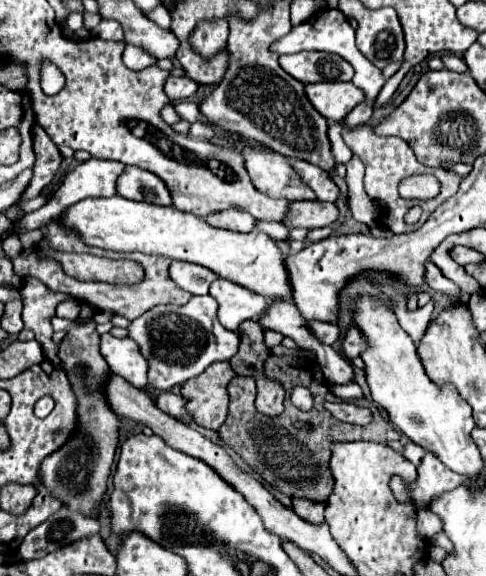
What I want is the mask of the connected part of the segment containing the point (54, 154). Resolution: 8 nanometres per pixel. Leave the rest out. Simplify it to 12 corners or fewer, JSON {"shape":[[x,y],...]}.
{"shape":[[41,125],[33,129],[35,171],[25,195],[31,199],[51,183],[61,153]]}

